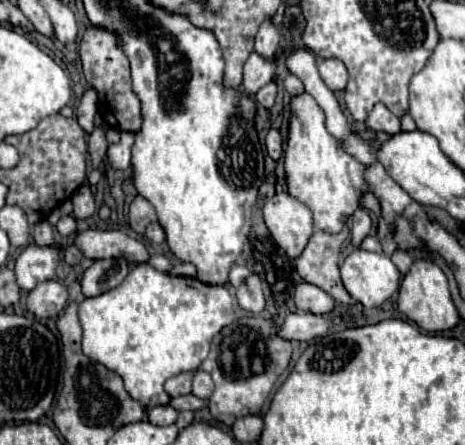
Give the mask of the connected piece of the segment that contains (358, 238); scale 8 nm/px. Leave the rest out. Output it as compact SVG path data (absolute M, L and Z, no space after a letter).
M358 208L354 214L352 214L352 218L350 218L350 222L352 222L352 244L360 244L368 234L370 234L370 230L372 230L372 220L370 220L370 216L368 216L368 212L364 210L364 208Z

